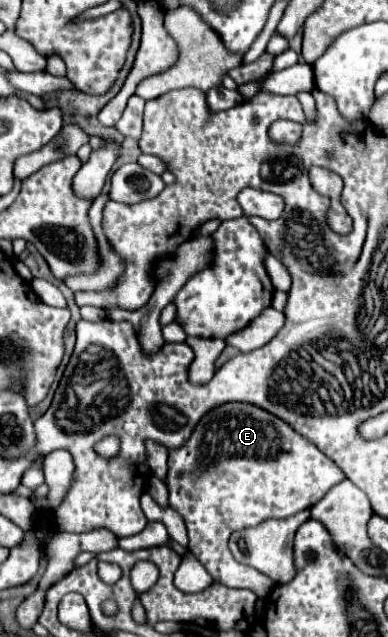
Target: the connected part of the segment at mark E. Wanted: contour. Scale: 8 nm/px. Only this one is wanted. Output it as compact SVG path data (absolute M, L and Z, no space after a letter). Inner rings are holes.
M223 404L201 418L185 446L169 452L169 472L165 484L169 488L169 506L185 520L189 550L203 562L213 580L233 588L249 588L263 598L273 588L271 578L251 566L239 564L227 546L229 536L235 530L251 528L263 520L289 518L301 510L307 510L341 480L345 480L343 470L277 416L251 404Z

